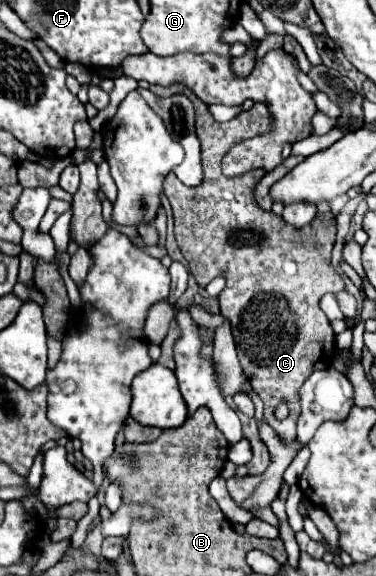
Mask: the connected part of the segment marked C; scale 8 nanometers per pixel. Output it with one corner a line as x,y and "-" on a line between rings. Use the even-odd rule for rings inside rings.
196,99
194,111
196,111
196,135
202,145
202,167
204,167
204,181
198,187
186,187
182,185
176,175
166,175
164,181
164,193
172,205
174,211
174,233
178,247
184,255
184,259
190,263
190,273
196,277
198,283
208,283
216,275
226,275
226,287
218,295
220,313
230,319
234,341
238,347
238,359
242,363
244,373
250,377
250,383
258,397
264,401
264,417
266,423
284,439
292,441
296,437
296,419
298,419
298,389
302,383
314,373
314,369
326,369
336,359
336,335
330,327
328,317
320,309
320,299
330,291
336,293
340,311
346,319
352,319
357,314
358,305
354,296
344,289
344,281
332,267
332,249
336,243
336,217
330,211
328,201
318,203
318,211
314,221
306,225
306,229
290,229
286,221
282,221
280,215
272,211
264,211
254,197
256,183
266,175
264,169
252,169
240,177
228,179
220,171
220,163
224,153
248,139
256,137
260,133
266,133
272,127
270,111
266,105
256,103
250,111
240,113
228,123
216,123
208,111
208,107
-
280,403
286,403
290,409
290,417
286,421
278,421
274,417
274,411

